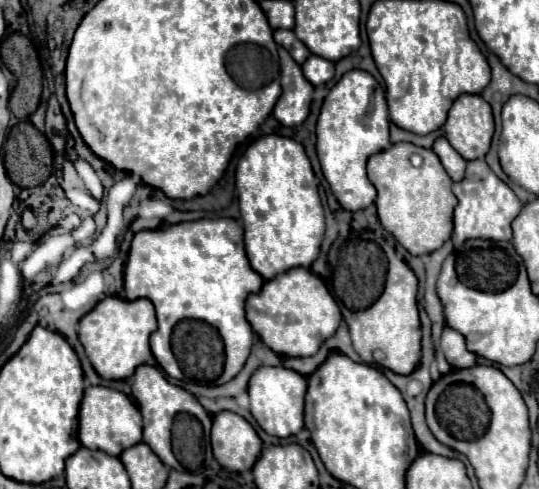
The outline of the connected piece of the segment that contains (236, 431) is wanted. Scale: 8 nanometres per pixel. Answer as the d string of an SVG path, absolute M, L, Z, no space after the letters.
M221 412L213 418L211 446L215 460L229 472L251 470L261 454L263 442L253 426L233 412Z

